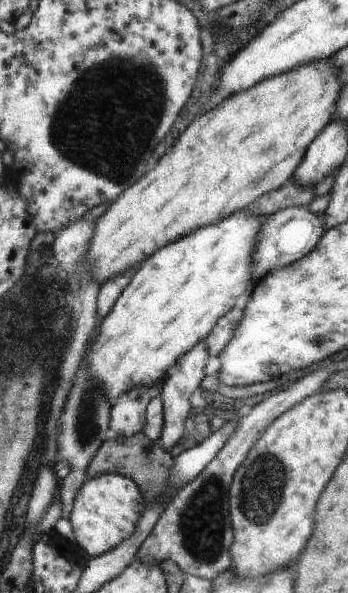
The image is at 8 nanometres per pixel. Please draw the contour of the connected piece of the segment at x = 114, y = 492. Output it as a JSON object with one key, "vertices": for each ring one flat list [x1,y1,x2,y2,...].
{"vertices":[[104,473,90,479,86,478,82,487,78,489,78,493,75,495,68,518,76,537,75,547,90,557,98,557,114,549,122,540,128,539,135,532,140,514,145,509,146,505,143,502,138,486,125,475]]}

